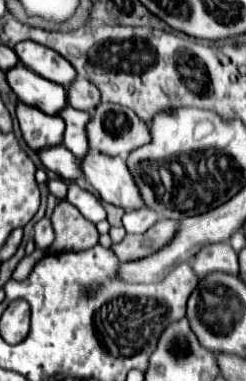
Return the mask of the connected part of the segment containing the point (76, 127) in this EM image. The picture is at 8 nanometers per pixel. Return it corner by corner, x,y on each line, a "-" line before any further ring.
66,107
60,117
66,121
64,131
64,147
70,149
78,159
86,157
88,153
88,137
86,137
86,125
90,123
90,113
78,111
72,107

